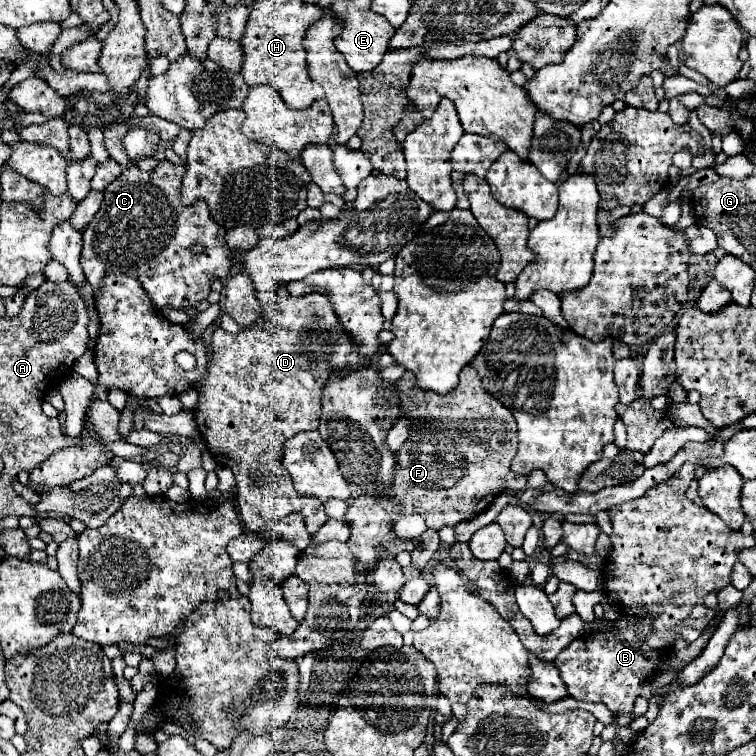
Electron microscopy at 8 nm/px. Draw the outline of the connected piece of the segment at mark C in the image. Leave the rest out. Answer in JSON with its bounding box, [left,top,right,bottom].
[80,160,232,310]

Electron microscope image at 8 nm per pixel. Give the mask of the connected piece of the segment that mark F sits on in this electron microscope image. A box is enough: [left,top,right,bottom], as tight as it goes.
[345,366,528,572]

